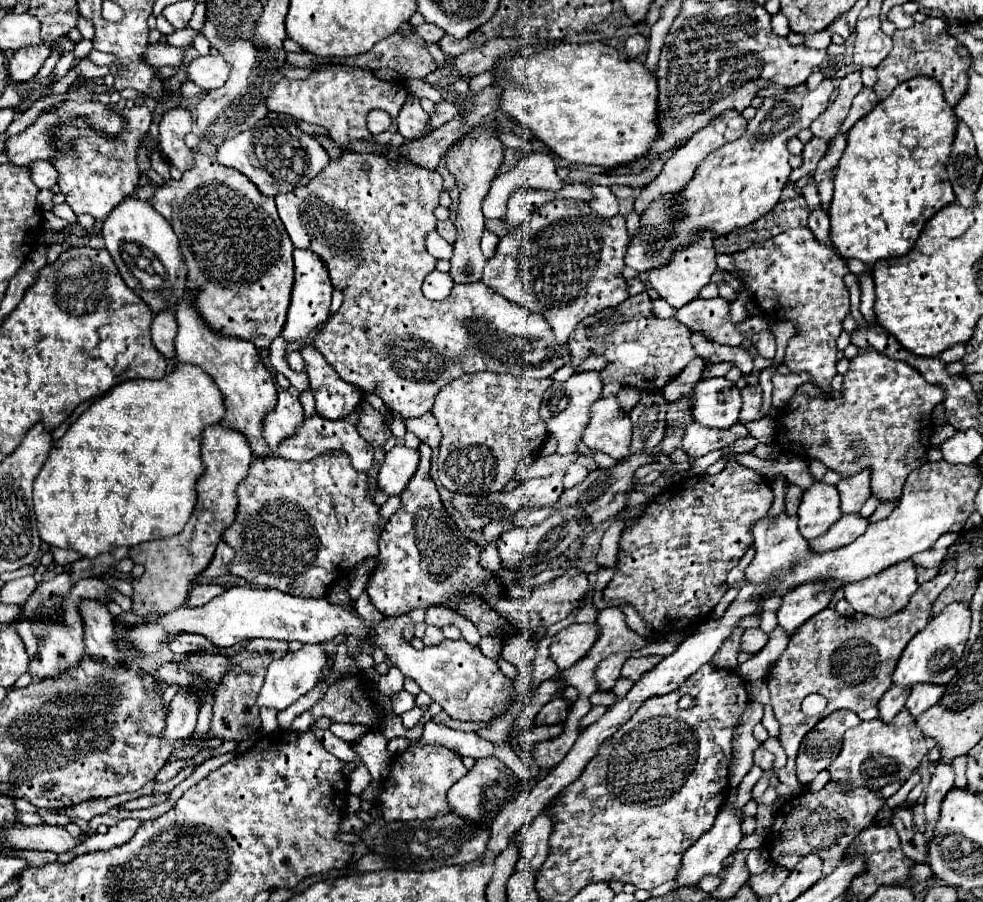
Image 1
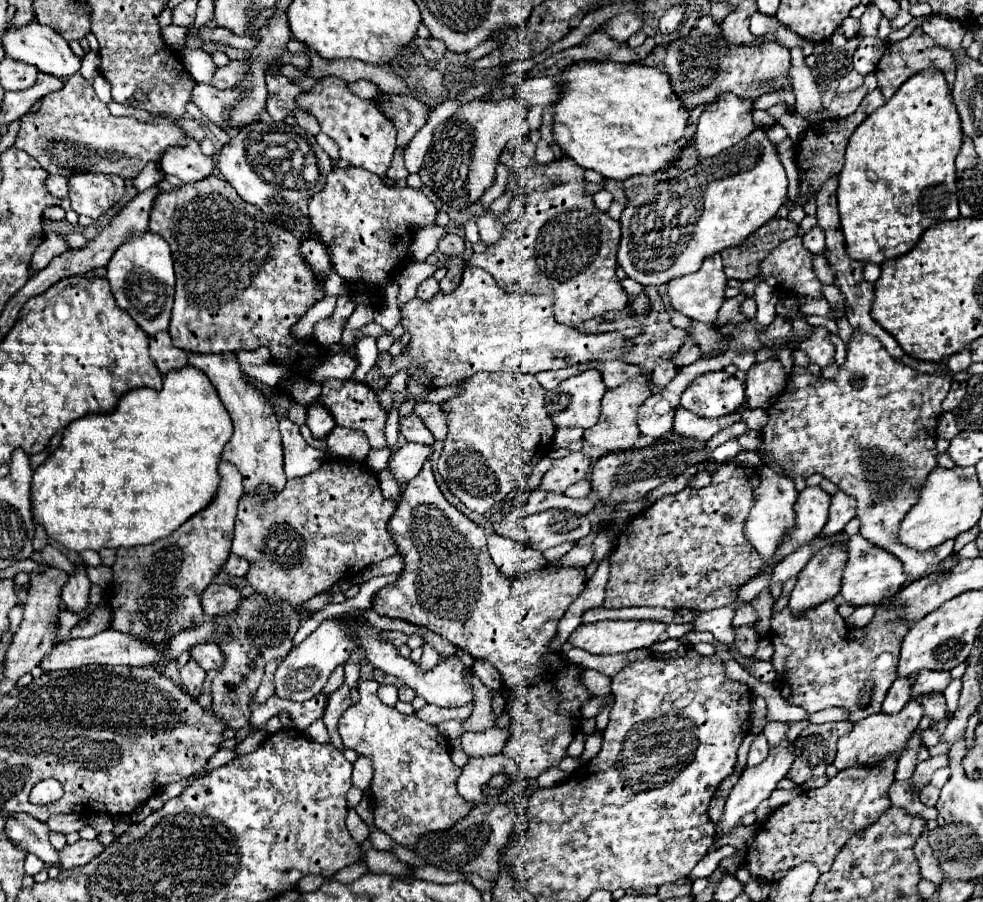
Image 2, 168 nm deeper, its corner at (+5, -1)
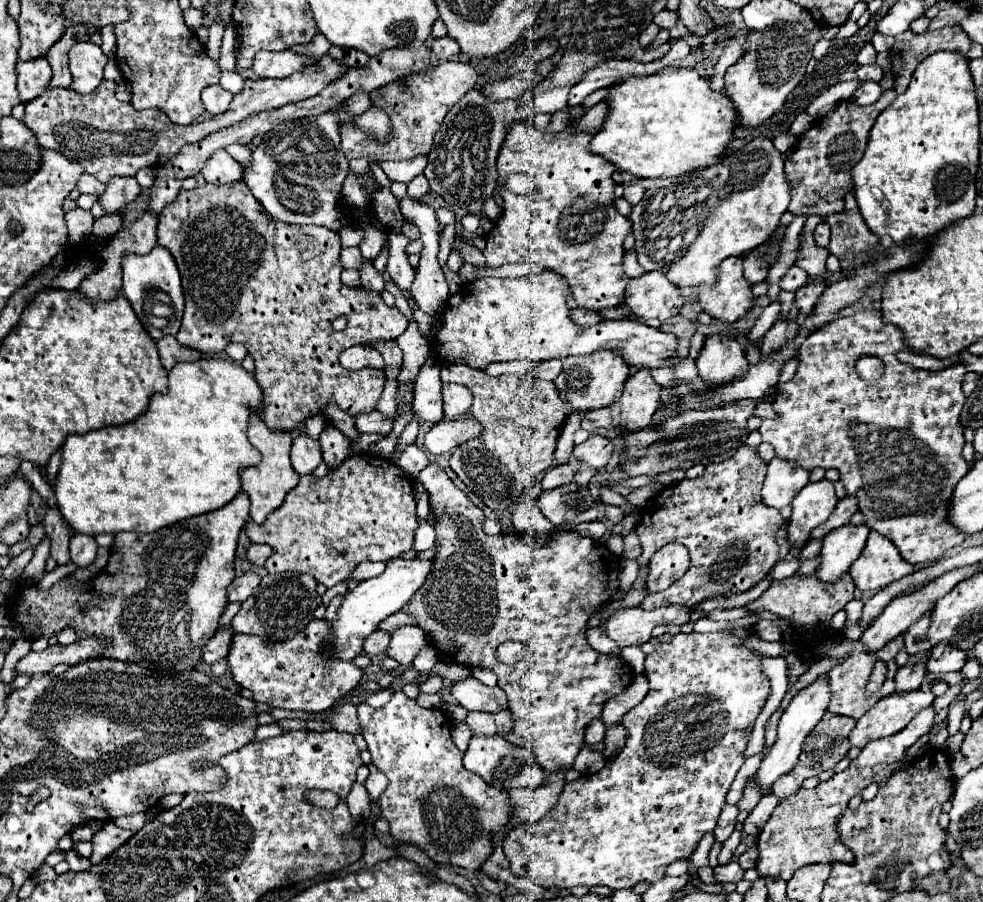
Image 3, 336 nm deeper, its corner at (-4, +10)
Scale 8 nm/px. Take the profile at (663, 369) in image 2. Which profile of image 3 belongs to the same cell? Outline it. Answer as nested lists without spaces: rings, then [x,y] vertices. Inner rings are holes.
[[[639,369],[627,379],[625,389],[615,405],[599,411],[589,411],[587,419],[595,427],[641,429],[651,423],[653,413],[659,409],[659,399],[661,385],[657,385],[651,377],[651,369]]]

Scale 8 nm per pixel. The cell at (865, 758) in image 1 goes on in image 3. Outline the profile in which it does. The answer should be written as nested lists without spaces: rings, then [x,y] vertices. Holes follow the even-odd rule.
[[[909,691],[909,693],[891,693],[879,699],[855,725],[849,735],[851,745],[865,747],[869,741],[891,737],[905,729],[911,719],[925,707],[933,703],[931,691]]]

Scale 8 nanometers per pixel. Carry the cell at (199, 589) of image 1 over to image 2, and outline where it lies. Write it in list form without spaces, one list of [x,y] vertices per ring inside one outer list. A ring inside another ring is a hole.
[[[210,584],[202,592],[202,608],[208,616],[226,614],[234,610],[236,604],[240,604],[240,600],[242,600],[240,592],[228,584]]]

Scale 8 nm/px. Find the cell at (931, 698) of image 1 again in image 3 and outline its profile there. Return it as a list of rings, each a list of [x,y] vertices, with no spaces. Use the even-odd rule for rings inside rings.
[[[945,641],[941,645],[935,645],[933,655],[927,663],[927,671],[933,673],[943,673],[943,671],[961,671],[965,665],[967,655],[961,653],[961,649],[953,647],[953,645],[945,645]]]

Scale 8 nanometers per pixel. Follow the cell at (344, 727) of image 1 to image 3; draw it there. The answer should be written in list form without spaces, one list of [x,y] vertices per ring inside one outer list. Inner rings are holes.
[[[397,691],[385,707],[371,709],[367,703],[359,703],[357,711],[373,763],[389,779],[387,789],[379,797],[383,817],[391,825],[389,833],[399,843],[419,847],[435,863],[477,871],[493,853],[495,835],[509,825],[513,811],[509,803],[509,793],[485,783],[481,777],[463,767],[463,753],[451,741],[453,721],[441,709],[423,709],[417,705],[415,699],[409,699],[403,691]]]

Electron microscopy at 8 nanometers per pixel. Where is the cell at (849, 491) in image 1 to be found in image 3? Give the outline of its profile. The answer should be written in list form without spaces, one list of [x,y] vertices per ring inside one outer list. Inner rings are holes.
[[[845,497],[845,501],[839,501],[839,503],[837,503],[835,511],[831,513],[831,517],[829,517],[825,523],[821,523],[819,527],[813,529],[811,537],[813,537],[813,539],[825,537],[831,529],[849,523],[849,517],[851,517],[857,509],[859,509],[859,507],[857,507],[857,499],[855,499],[855,497]]]

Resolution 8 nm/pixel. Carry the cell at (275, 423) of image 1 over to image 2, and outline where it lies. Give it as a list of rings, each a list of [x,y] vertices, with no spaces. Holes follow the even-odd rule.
[[[280,418],[280,436],[282,436],[282,450],[284,450],[284,472],[286,478],[298,478],[314,472],[322,460],[322,450],[308,446],[298,430],[298,426],[288,418]]]

